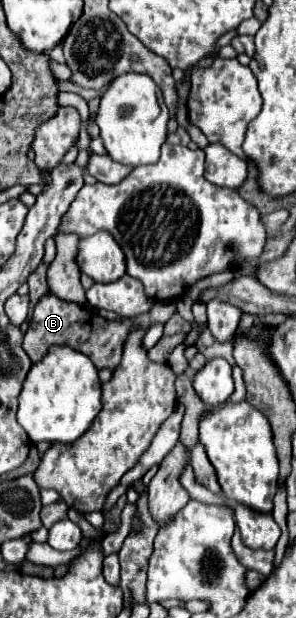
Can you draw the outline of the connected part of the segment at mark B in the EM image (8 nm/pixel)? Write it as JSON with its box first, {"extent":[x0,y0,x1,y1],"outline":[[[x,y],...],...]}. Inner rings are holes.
{"extent":[24,291,176,369],"outline":[[[48,291],[46,295],[40,297],[40,301],[36,303],[36,307],[32,311],[32,319],[30,319],[28,331],[24,335],[24,351],[28,353],[28,357],[32,361],[40,361],[52,345],[68,345],[68,347],[84,353],[86,357],[90,357],[92,363],[96,365],[96,369],[104,369],[104,367],[116,369],[122,359],[124,339],[134,325],[136,327],[150,327],[158,321],[166,323],[174,313],[176,313],[174,301],[156,301],[154,307],[150,309],[150,313],[140,315],[136,319],[124,319],[120,323],[120,321],[108,321],[108,319],[100,317],[98,325],[90,325],[90,317],[92,317],[90,311],[86,311],[80,305],[66,303],[60,297],[52,297],[52,293]]]}

